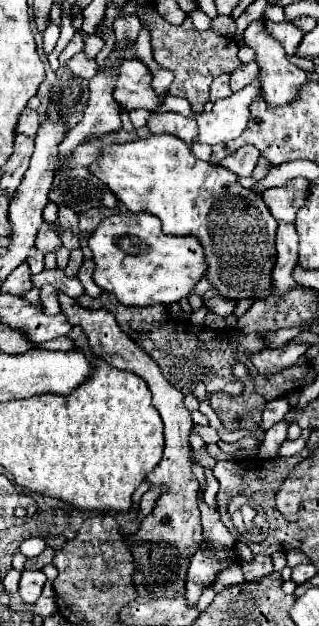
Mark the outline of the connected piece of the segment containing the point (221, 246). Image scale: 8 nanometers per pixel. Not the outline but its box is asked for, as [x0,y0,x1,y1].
[90,135,278,301]

